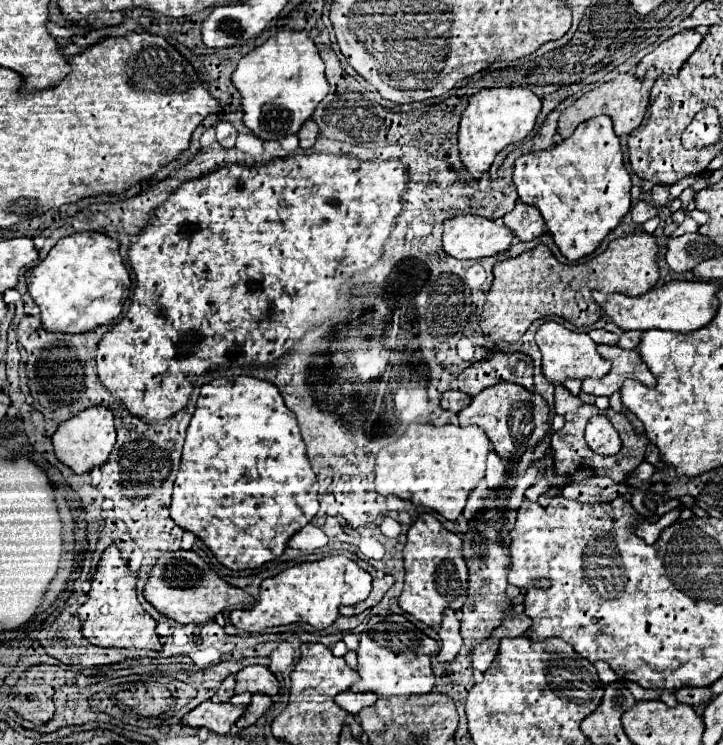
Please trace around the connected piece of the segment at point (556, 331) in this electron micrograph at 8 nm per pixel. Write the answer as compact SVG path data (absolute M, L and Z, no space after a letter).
M544 321L536 331L536 343L542 351L542 373L550 383L562 383L564 379L586 379L586 377L604 377L610 371L610 361L602 359L596 353L596 343L588 333L576 333L566 329L556 321Z

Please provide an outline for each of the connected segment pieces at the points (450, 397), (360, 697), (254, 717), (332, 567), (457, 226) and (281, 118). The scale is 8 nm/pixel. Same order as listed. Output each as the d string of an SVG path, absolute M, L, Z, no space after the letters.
M448 389L442 393L442 409L450 409L450 411L460 411L470 403L470 395L458 391L458 389Z
M344 691L344 693L338 693L338 695L336 695L336 703L338 703L344 711L348 711L348 713L352 713L352 715L356 715L362 707L368 707L368 705L376 703L376 699L378 699L376 693Z
M254 693L254 697L252 697L252 703L248 705L248 709L246 709L246 713L244 713L244 717L246 717L246 721L252 725L252 723L256 723L268 709L272 707L272 699L268 697L268 695L262 695L262 693Z
M330 555L320 561L304 561L290 569L264 579L260 585L260 601L252 611L232 611L230 621L244 633L260 633L268 627L288 623L310 623L318 631L336 621L340 605L356 605L370 595L372 575L364 571L356 561L344 555Z
M478 215L444 221L444 251L456 259L482 259L506 251L514 233L506 225Z
M278 31L264 45L240 59L232 83L242 93L244 125L262 141L298 133L316 105L328 95L324 61L306 31Z

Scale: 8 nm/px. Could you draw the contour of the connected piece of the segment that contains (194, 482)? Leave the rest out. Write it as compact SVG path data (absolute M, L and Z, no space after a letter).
M220 377L220 379L214 379L214 381L206 383L200 391L196 411L194 411L194 417L192 417L192 421L188 425L188 433L186 433L186 443L184 443L184 451L182 451L182 465L180 465L180 471L178 471L176 481L174 481L170 515L176 521L176 525L184 527L186 531L196 533L196 537L200 537L206 543L206 547L212 549L212 553L216 555L216 559L222 565L226 565L234 571L256 569L256 567L280 557L284 553L284 549L288 547L290 537L294 533L298 533L304 525L308 525L314 519L314 515L318 513L318 493L314 493L314 489L312 489L314 481L316 481L316 475L314 475L314 471L310 467L310 461L306 457L306 445L300 437L296 417L284 405L280 391L272 383L260 381L260 379L254 379L254 377L232 377L232 379Z

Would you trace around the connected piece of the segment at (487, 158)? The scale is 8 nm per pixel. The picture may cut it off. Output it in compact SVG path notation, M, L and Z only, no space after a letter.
M496 87L482 89L468 99L468 107L462 113L458 129L458 149L460 159L474 179L480 179L494 161L494 157L510 143L522 141L532 133L536 117L542 109L542 101L522 87Z

